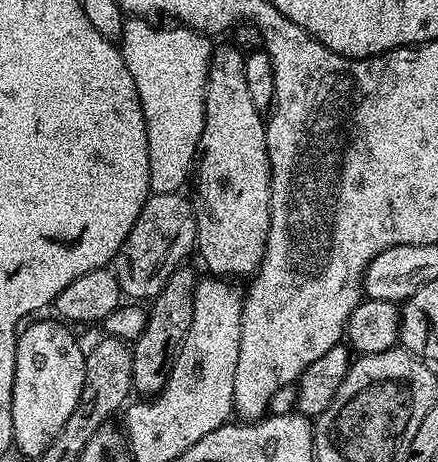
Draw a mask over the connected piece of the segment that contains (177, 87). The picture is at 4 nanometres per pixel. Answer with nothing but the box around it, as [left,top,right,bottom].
[120,18,212,194]

